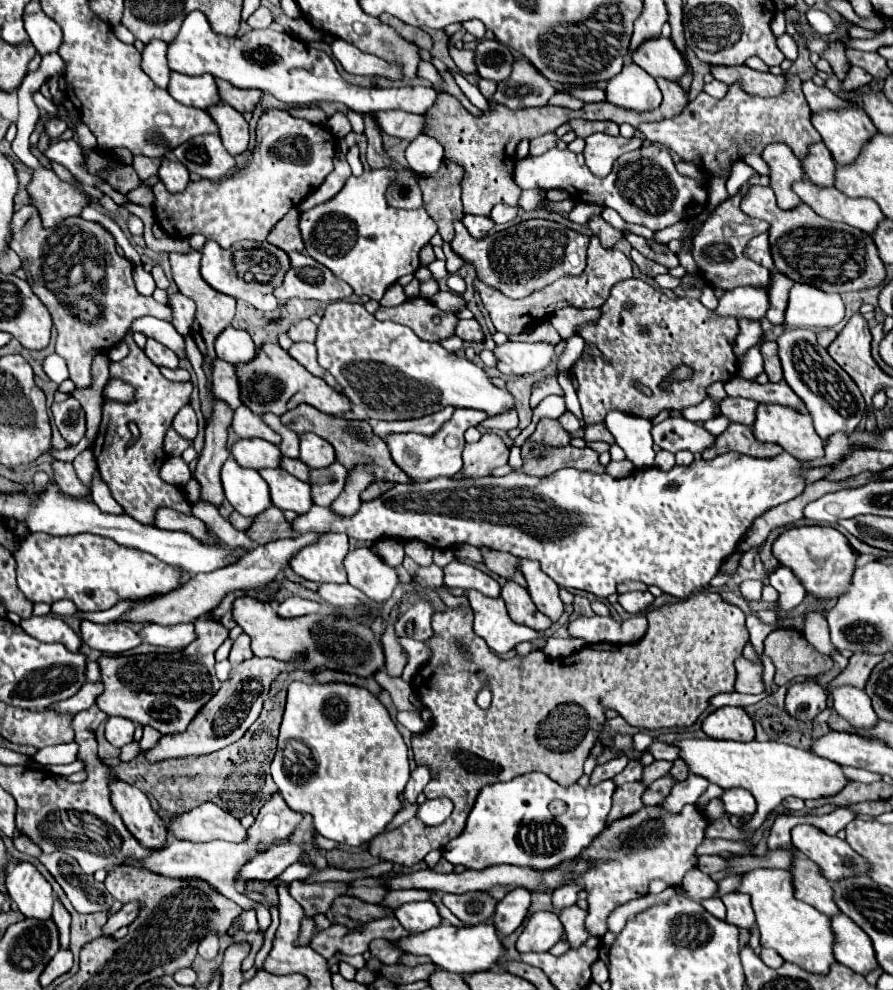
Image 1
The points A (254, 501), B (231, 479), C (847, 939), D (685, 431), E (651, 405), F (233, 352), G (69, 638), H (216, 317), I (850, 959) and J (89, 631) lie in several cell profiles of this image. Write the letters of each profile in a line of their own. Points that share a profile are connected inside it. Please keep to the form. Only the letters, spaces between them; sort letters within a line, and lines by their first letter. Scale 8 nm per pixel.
A B
C I
D
E
F
G
H
J

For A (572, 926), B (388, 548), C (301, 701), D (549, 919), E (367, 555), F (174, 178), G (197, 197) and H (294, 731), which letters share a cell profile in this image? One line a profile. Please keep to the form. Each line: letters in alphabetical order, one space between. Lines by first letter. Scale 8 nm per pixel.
A
B
C H
D
E
F
G

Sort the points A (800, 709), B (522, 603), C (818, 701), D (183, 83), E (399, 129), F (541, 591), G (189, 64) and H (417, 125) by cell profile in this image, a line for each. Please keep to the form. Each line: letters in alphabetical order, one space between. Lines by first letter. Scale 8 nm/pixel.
A C
B
D
E H
F
G

